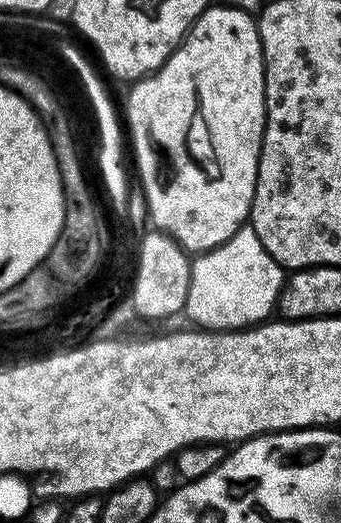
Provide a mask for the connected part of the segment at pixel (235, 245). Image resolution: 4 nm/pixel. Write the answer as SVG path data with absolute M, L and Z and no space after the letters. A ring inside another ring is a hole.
M249 227L240 228L232 235L232 239L193 258L185 316L190 316L195 326L206 331L233 331L263 324L275 312L286 278L282 266L276 263L276 259L272 259L272 255L268 255L268 251L264 251L254 230Z

